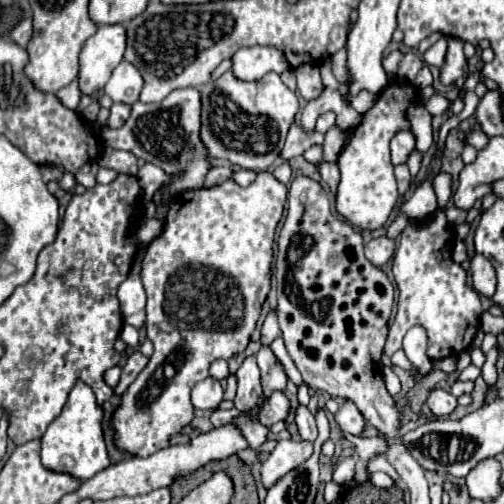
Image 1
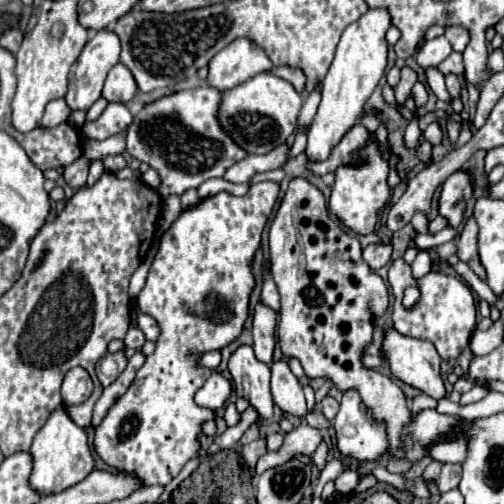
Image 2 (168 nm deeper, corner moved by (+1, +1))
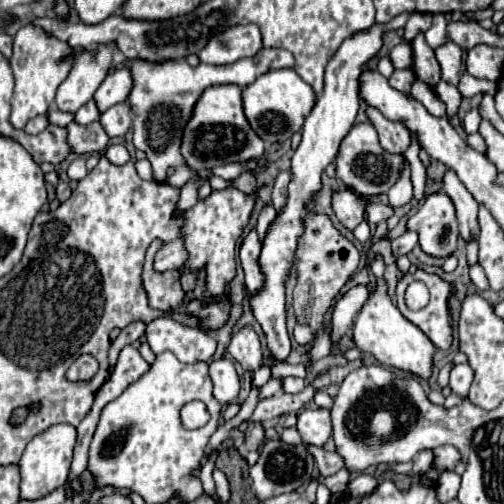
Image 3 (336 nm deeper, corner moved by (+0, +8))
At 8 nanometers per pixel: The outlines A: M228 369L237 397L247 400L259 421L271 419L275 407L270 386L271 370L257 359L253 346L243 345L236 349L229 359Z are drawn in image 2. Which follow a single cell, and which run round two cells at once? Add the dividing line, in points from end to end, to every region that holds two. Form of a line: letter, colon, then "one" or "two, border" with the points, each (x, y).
A: one

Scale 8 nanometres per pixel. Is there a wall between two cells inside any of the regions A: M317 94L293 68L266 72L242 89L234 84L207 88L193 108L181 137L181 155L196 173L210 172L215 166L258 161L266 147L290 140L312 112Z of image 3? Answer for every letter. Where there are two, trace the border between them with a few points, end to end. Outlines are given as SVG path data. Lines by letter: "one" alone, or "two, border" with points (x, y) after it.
A: two, border (243, 89), (242, 105), (244, 115), (247, 122), (266, 146)

